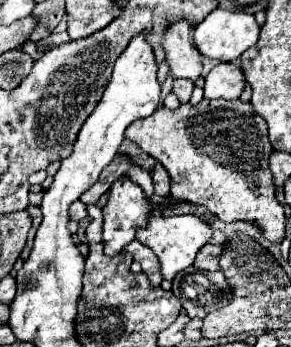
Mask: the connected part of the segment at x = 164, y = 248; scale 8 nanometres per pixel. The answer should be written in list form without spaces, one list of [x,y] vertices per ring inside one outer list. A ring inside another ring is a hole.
[[[177,215],[177,217],[147,217],[147,225],[137,229],[137,241],[145,243],[159,259],[159,269],[163,279],[171,281],[179,271],[193,265],[197,251],[209,243],[211,227],[197,215]]]

